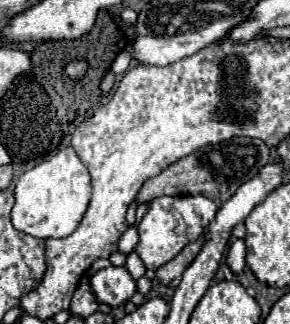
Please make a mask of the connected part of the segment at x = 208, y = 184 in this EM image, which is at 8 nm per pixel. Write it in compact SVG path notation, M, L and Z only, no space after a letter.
M236 137L232 141L222 141L218 145L206 145L198 149L196 153L172 163L160 175L150 177L142 185L136 199L138 203L146 203L160 195L190 193L190 195L204 195L212 199L214 203L222 205L224 201L228 201L228 197L232 197L232 193L236 193L240 185L244 185L244 181L250 181L252 177L256 177L256 173L260 173L260 169L268 165L268 161L270 161L270 147L260 139Z

